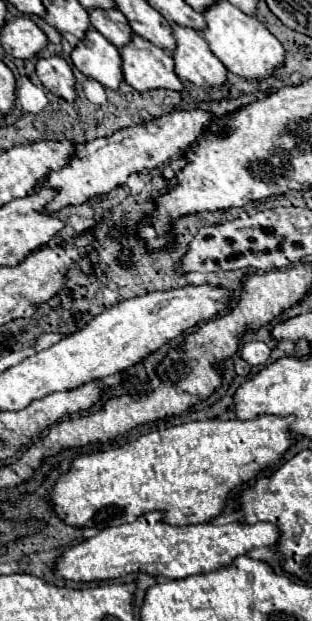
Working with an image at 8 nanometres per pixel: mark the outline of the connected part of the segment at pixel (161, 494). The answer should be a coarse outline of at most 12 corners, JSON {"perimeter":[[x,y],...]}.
{"perimeter":[[293,418],[199,420],[71,462],[67,526],[201,524]]}

